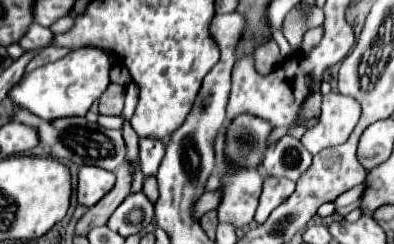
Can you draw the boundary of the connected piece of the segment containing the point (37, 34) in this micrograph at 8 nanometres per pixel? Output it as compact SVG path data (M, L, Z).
M37 23L29 25L27 33L23 35L23 39L19 41L19 45L27 51L27 49L41 49L41 47L49 47L53 39L53 31L47 27L41 27Z

